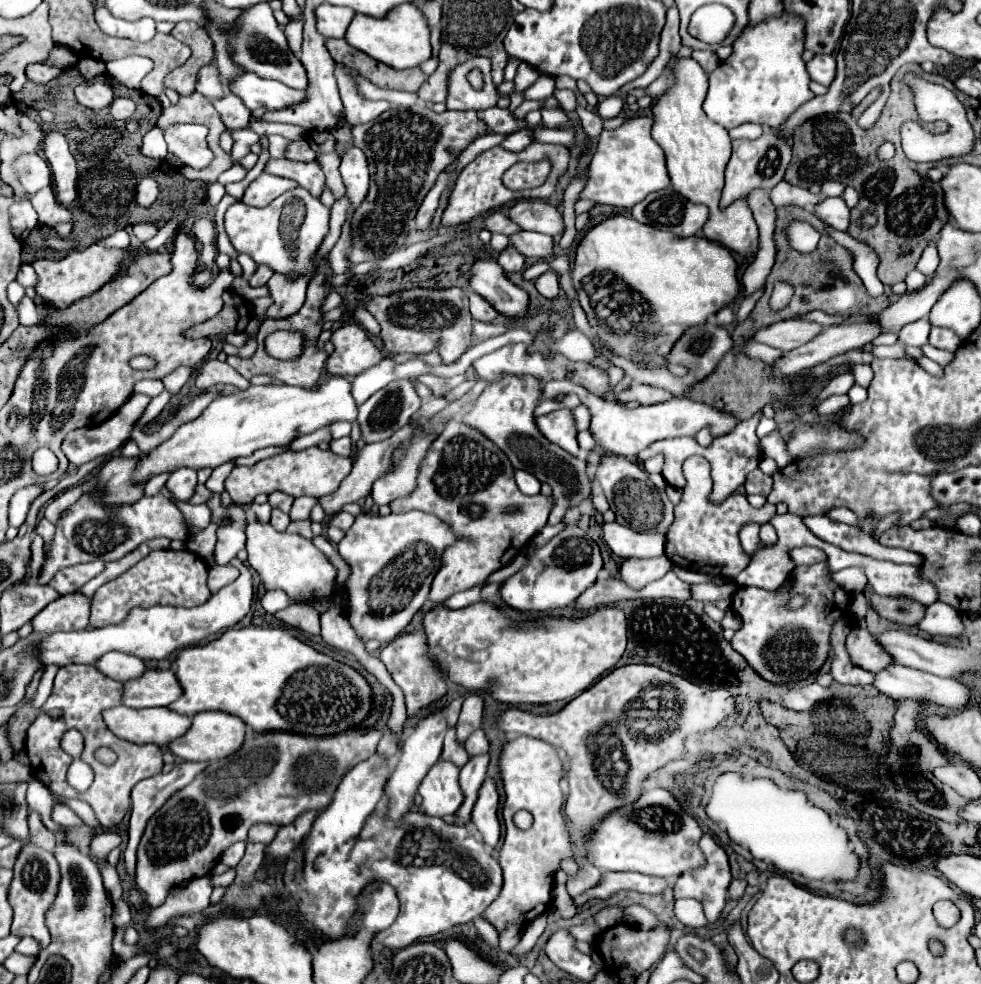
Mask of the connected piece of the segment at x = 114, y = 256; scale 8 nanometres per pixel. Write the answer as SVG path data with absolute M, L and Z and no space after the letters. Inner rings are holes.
M96 244L96 246L88 246L86 250L69 253L61 260L38 259L31 264L39 280L35 291L54 306L66 308L72 302L90 296L104 282L114 278L122 270L122 256L124 256L122 250ZM41 266L44 266L44 270L41 270Z

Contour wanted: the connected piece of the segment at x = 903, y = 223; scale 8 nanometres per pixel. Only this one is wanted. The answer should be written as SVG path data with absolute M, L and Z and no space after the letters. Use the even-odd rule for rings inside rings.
M918 64L902 66L902 68L896 72L896 76L892 78L892 82L890 82L890 96L888 96L888 100L886 100L886 106L884 106L884 110L882 110L878 122L876 122L872 128L860 128L860 126L858 126L858 119L864 110L875 100L875 95L878 93L876 90L870 92L864 100L850 112L836 112L836 114L816 116L816 118L812 118L812 120L806 120L804 124L796 126L794 132L792 132L794 156L792 156L792 162L790 162L790 166L788 166L786 174L784 174L784 180L786 180L786 182L790 182L790 184L794 184L794 186L800 186L800 188L810 188L812 184L820 184L820 182L826 182L826 180L840 180L840 182L844 182L844 184L848 184L848 186L854 186L858 192L862 192L862 194L860 194L860 202L850 210L852 224L850 224L850 228L848 228L848 234L850 234L852 238L864 242L866 246L870 246L870 248L878 254L878 258L880 258L878 278L880 278L880 282L886 284L886 286L894 286L896 282L902 282L904 276L906 276L910 270L914 270L914 268L910 268L910 260L920 258L922 252L924 252L924 248L930 244L930 240L934 240L934 238L938 236L938 232L942 230L942 226L948 222L948 210L946 210L946 206L944 206L944 202L942 202L942 190L940 190L938 184L932 184L932 182L928 180L928 176L926 176L926 172L928 172L932 166L936 166L936 164L934 164L934 162L928 162L928 164L912 162L912 160L906 158L906 154L902 152L902 146L900 146L900 128L902 128L902 124L908 122L908 120L918 122L914 98L910 96L912 90L908 90L908 88L902 84L902 78L904 78L908 72L914 72L916 76L926 78L928 82L940 82L940 84L946 86L948 90L954 90L954 84L952 84L948 78L944 78L942 74L924 74ZM884 140L892 140L892 142L894 142L894 146L896 146L896 156L894 156L892 160L888 160L888 162L878 162L878 160L876 160L876 148L878 148ZM906 192L910 194L910 200L900 200ZM864 210L882 212L882 218L888 218L888 220L878 218L878 224L882 222L884 228L876 228L876 226L872 226L872 228L862 228L862 226L858 226L858 216L860 216ZM890 240L892 240L892 244L912 244L910 260L908 260L908 256L900 258L900 246L890 246Z

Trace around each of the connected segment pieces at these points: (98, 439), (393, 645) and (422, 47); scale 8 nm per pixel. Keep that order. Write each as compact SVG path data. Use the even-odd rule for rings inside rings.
M132 394L126 404L114 412L114 416L110 416L106 422L102 422L100 426L92 426L92 428L78 428L78 430L72 430L64 442L62 442L62 452L66 454L66 458L70 460L70 464L74 466L82 466L98 456L108 456L108 454L114 454L118 452L118 448L130 438L130 432L134 430L134 424L136 420L140 418L140 414L144 412L144 408L148 406L150 398L148 396L142 396L142 394Z
M412 632L412 634L402 634L396 640L392 640L386 648L382 648L380 652L380 660L384 662L386 670L390 672L388 664L398 664L398 676L392 680L402 688L404 696L406 696L406 708L408 708L408 716L416 716L422 708L438 702L440 698L446 696L446 682L440 676L440 668L436 668L436 664L432 664L428 652L426 652L426 638L422 632Z
M412 4L396 6L388 16L384 16L384 20L376 20L374 16L356 14L352 24L348 26L346 42L358 48L360 52L366 52L374 60L384 62L396 70L404 70L404 68L422 64L424 60L430 58L430 50L432 50L430 48L430 30L426 26L426 20L422 12Z

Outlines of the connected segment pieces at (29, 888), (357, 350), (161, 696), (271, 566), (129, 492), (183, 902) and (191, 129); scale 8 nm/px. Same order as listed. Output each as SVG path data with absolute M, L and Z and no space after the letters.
M22 848L16 866L14 866L14 880L10 886L10 904L14 908L12 920L12 934L16 936L32 936L40 942L40 946L50 944L50 932L44 924L44 916L56 900L56 892L60 886L60 868L54 854L44 852L42 848Z
M346 324L334 330L330 340L336 348L326 360L326 368L332 376L354 378L384 358L384 352L374 346L358 324Z
M146 670L144 676L124 682L122 704L130 708L168 706L178 700L182 688L172 670Z
M252 518L246 524L244 534L246 534L248 564L260 574L268 590L280 588L292 598L304 598L304 596L310 596L316 588L320 588L326 582L326 596L332 592L336 570L328 562L328 558L310 540L298 534L288 534L288 532L280 534L270 524L262 524L256 518Z
M116 454L100 468L98 488L104 490L102 498L104 504L132 504L144 496L146 484L140 484L140 488L132 484L132 472L136 472L136 460L140 460L140 456L126 458L122 454Z
M208 876L190 880L178 894L168 896L164 904L160 904L150 912L146 926L150 930L156 930L176 916L200 912L210 906L210 894L212 894L212 882L208 882Z
M170 124L162 128L168 152L182 166L190 166L196 170L208 168L214 160L212 150L206 144L206 126L198 124Z

